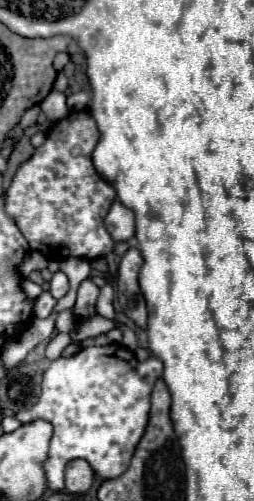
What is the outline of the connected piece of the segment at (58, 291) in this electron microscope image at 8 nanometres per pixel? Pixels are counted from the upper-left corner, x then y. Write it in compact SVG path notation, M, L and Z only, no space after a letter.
M63 272L53 274L53 280L51 280L49 284L51 284L51 290L49 290L49 292L51 292L55 298L63 298L70 288L69 280Z

